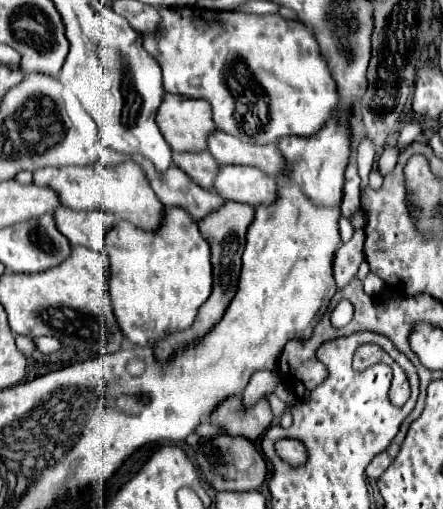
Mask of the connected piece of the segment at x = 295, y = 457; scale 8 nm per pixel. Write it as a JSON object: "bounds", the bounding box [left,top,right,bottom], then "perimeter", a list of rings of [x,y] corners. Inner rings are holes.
{"bounds":[277,438,305,466],"perimeter":[[[291,438],[279,440],[277,442],[277,452],[283,460],[287,460],[289,464],[295,464],[295,466],[305,460],[305,446],[297,440],[291,440]]]}

